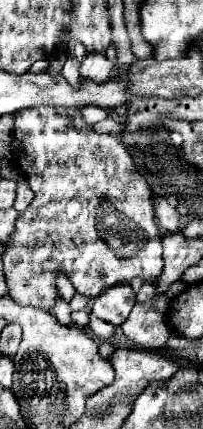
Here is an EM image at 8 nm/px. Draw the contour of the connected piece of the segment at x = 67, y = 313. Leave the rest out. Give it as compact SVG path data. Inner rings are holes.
M59 299L57 301L57 305L53 307L53 311L51 311L63 325L71 325L73 321L71 321L71 307L69 307L69 303L65 303L63 299Z

